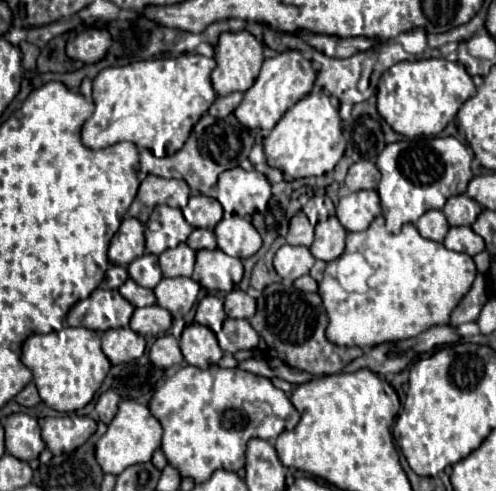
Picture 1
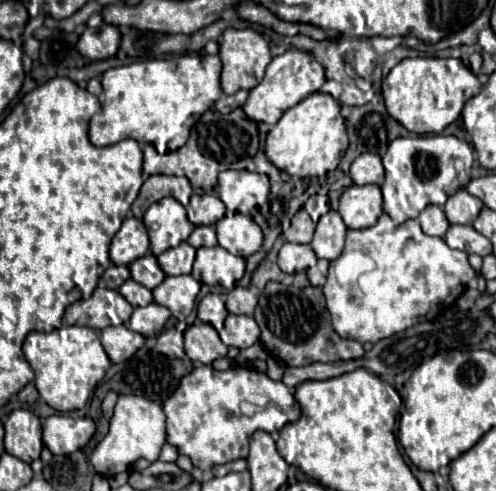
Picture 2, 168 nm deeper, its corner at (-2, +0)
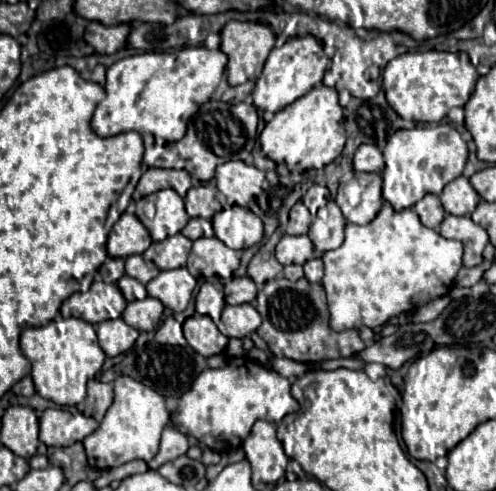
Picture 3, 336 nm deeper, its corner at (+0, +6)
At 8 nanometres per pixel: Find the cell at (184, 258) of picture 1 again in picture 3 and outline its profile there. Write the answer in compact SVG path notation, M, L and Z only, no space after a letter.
M176 233L160 243L152 243L142 253L142 257L146 261L152 261L158 269L178 269L186 265L190 249L192 249L192 241L182 233Z

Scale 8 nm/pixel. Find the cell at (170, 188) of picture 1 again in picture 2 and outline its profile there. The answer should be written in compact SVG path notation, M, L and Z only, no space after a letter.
M150 175L142 189L138 199L132 203L132 215L136 219L142 219L146 209L164 199L164 197L174 197L176 201L180 201L182 205L188 205L188 199L192 195L192 187L188 183L186 177L168 177L168 175Z

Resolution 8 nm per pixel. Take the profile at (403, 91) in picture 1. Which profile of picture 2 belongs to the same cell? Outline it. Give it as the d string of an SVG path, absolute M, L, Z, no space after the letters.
M416 57L400 61L382 81L382 97L390 117L410 133L442 133L446 125L460 117L464 103L480 91L478 79L460 59Z

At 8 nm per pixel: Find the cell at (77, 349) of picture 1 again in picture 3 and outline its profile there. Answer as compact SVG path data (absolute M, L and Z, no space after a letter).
M76 317L59 318L44 327L28 327L20 335L22 353L32 363L36 393L58 405L78 405L86 397L86 383L102 369L106 359L98 345L94 325Z

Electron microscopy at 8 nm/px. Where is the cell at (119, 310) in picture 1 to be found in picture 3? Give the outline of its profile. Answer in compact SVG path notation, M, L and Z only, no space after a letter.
M94 281L86 293L74 293L72 297L68 297L62 303L60 313L62 317L78 317L96 325L106 319L118 319L124 307L124 295L116 284L108 285L104 281Z

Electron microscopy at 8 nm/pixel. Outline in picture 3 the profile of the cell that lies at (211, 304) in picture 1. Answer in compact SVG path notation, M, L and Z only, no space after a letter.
M205 282L195 297L195 311L200 315L212 317L214 323L220 323L220 313L224 309L224 293L211 282Z

